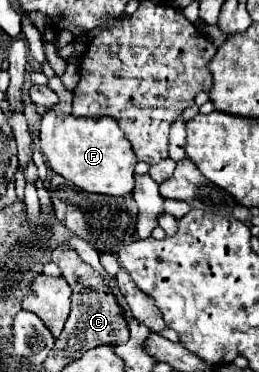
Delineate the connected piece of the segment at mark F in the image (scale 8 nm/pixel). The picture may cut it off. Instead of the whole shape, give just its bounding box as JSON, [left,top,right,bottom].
[39,109,135,197]

